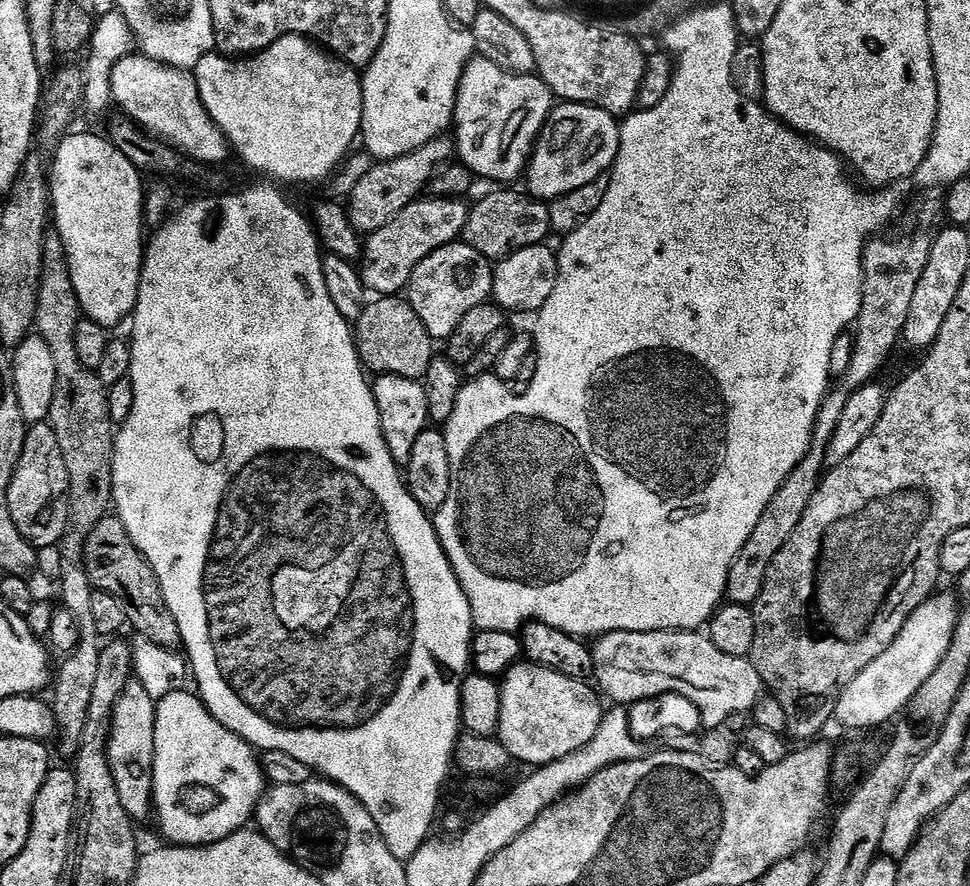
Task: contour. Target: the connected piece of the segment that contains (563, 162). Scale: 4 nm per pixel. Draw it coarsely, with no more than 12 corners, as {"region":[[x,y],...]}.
{"region":[[560,102],[532,147],[527,191],[551,202],[605,175],[617,117]]}

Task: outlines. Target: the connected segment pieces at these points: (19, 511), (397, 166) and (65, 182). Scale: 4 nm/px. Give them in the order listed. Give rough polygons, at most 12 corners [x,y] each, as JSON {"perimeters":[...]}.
{"perimeters":[[[31,425],[8,487],[33,548],[66,530],[68,485],[52,425]],[[441,134],[373,163],[346,199],[367,238],[394,222],[451,165]],[[88,132],[50,165],[50,212],[81,313],[136,311],[141,169]]]}

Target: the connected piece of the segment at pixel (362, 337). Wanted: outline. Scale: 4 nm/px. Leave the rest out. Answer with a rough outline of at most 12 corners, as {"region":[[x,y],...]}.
{"region":[[380,296],[354,322],[369,373],[423,381],[434,341],[407,299]]}

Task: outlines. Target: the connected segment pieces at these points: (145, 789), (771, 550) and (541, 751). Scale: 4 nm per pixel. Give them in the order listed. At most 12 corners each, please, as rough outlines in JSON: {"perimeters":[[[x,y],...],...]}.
{"perimeters":[[[132,678],[113,706],[108,760],[132,821],[153,815],[157,701]],[[920,195],[864,246],[850,370],[821,400],[806,458],[730,566],[755,605],[825,475],[846,402],[905,335],[942,204]],[[531,662],[500,684],[513,761],[582,750],[606,711],[591,683]]]}

